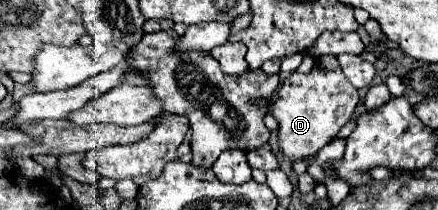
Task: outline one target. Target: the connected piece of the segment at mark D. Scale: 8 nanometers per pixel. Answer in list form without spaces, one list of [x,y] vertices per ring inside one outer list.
[[[336,56],[316,58],[316,64],[310,74],[292,72],[282,82],[278,98],[270,108],[272,116],[280,124],[278,138],[286,158],[300,160],[314,156],[352,118],[356,104],[358,104],[358,90],[344,78]]]

